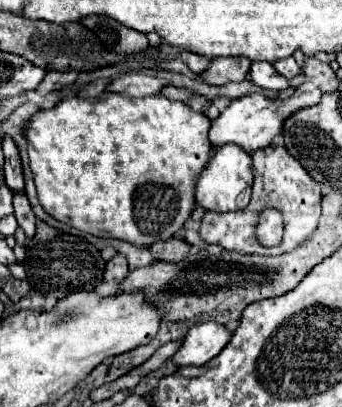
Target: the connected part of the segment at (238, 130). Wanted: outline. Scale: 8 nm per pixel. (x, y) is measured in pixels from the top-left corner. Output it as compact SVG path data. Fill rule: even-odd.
M305 81L301 87L295 89L295 93L285 99L281 105L275 105L273 99L267 99L263 95L247 95L247 97L241 97L241 99L235 99L231 101L231 105L221 111L221 115L211 123L211 129L209 129L209 141L213 147L221 147L221 145L227 145L227 143L233 143L233 145L239 145L243 151L247 153L253 153L257 149L263 149L267 147L273 137L277 133L281 133L281 127L283 127L283 121L287 119L287 115L303 109L303 107L311 107L311 105L317 105L321 101L321 91L311 83L311 81Z

